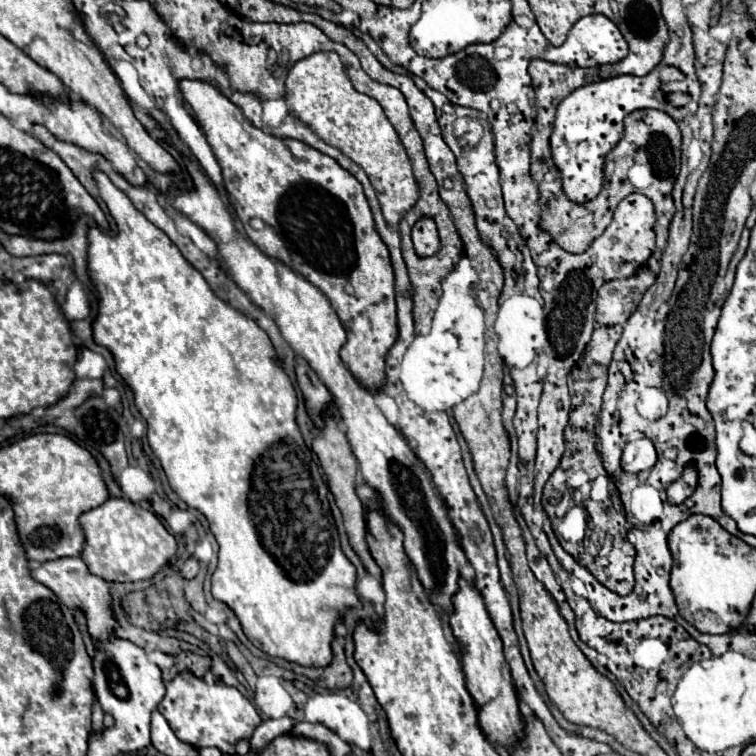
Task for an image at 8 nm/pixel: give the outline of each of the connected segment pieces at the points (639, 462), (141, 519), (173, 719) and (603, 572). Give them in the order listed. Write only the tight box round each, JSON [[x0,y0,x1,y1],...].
[[621,437,657,475],[79,497,177,581],[159,671,261,755],[585,521,633,595]]

